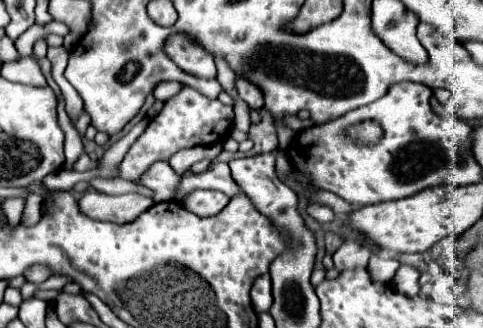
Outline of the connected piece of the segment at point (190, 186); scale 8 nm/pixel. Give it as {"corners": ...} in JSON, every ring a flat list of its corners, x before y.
{"corners":[[212,162,210,168,202,174,192,174,192,176,184,174,182,182,178,186,178,192,176,192,176,200,180,200,180,196,184,192,192,192,192,190,198,190,198,188,220,190,226,196,234,196,234,194,240,192,240,188,234,184,234,180,230,176,226,162]]}

